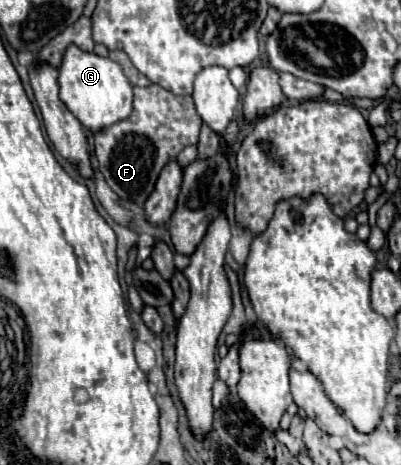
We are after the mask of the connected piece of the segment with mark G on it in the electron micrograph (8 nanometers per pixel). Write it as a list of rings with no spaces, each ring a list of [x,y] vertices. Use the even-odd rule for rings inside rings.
[[[70,46],[60,66],[60,100],[90,132],[100,132],[120,120],[126,120],[132,112],[132,84],[124,76],[118,62],[96,56],[94,52],[82,52],[78,46]]]

